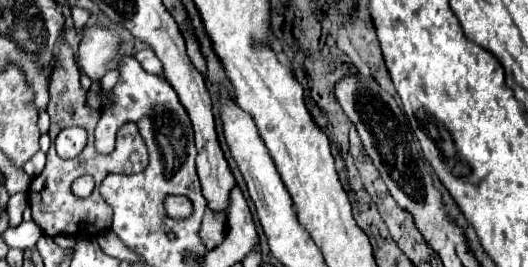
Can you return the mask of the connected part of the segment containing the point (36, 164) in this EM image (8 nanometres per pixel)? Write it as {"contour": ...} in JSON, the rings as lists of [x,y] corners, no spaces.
{"contour":[[[38,151],[38,153],[24,165],[24,171],[26,171],[30,177],[36,177],[36,175],[44,169],[44,163],[46,163],[46,153],[44,153],[44,151]]]}

